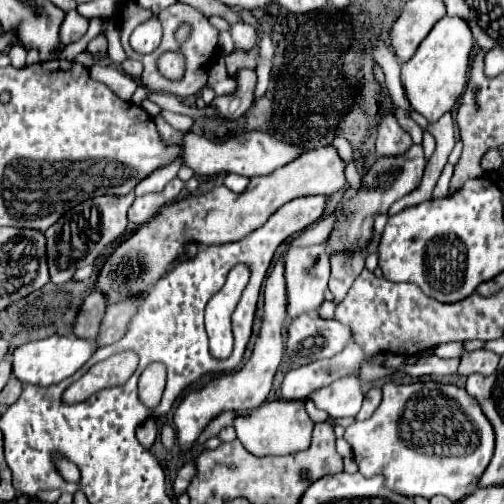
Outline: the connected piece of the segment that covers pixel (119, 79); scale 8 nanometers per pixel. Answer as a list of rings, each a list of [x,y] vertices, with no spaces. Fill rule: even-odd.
[[[93,64],[91,66],[91,74],[95,80],[107,84],[121,100],[131,100],[133,92],[137,90],[137,80],[133,80],[133,76],[125,74],[123,70],[115,68],[115,66],[105,66],[105,64]]]

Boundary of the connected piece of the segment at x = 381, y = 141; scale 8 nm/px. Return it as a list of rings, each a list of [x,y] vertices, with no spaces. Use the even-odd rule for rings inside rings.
[[[393,112],[387,114],[379,124],[377,136],[377,156],[403,156],[411,148],[411,138],[401,130]]]

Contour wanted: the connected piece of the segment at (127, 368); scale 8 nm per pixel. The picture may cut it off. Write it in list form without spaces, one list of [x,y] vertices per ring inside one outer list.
[[[121,352],[113,358],[107,358],[95,366],[89,368],[87,374],[83,374],[77,382],[73,382],[61,396],[65,404],[83,402],[95,392],[103,388],[111,388],[117,384],[123,384],[137,368],[137,356],[133,352]]]

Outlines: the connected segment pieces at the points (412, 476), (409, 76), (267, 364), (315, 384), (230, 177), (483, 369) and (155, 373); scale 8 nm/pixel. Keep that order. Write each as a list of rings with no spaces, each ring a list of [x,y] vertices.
[[[387,382],[383,386],[383,400],[373,416],[363,422],[353,422],[345,430],[345,440],[351,444],[353,458],[363,476],[383,476],[389,490],[403,494],[411,500],[415,496],[431,500],[433,496],[443,494],[451,502],[461,502],[465,496],[473,494],[473,490],[479,488],[481,474],[487,468],[495,446],[493,428],[481,412],[477,400],[471,398],[465,388],[437,382]]]
[[[445,16],[425,36],[421,46],[413,54],[413,58],[403,64],[401,80],[407,92],[409,104],[415,112],[423,114],[427,122],[437,122],[445,112],[449,112],[455,106],[455,102],[463,94],[473,46],[475,46],[475,40],[469,24],[459,16],[453,16],[453,18]]]
[[[279,262],[273,272],[267,276],[265,280],[265,314],[263,314],[263,324],[261,330],[257,334],[257,340],[253,344],[253,352],[249,362],[235,372],[227,372],[227,374],[219,374],[215,378],[211,378],[201,390],[193,390],[187,392],[181,402],[177,404],[175,412],[173,412],[173,424],[175,424],[175,432],[177,432],[177,444],[181,450],[189,450],[195,442],[195,438],[203,432],[203,428],[221,412],[225,410],[241,410],[241,412],[249,412],[259,408],[273,386],[273,378],[277,374],[277,366],[281,364],[285,354],[285,338],[283,336],[283,322],[287,320],[285,314],[285,278],[283,278],[283,262]]]
[[[351,342],[341,354],[329,360],[317,360],[307,366],[293,368],[285,374],[281,384],[281,398],[283,400],[307,400],[309,394],[315,390],[329,386],[337,378],[355,376],[355,370],[365,360],[363,350]]]
[[[227,174],[225,176],[225,182],[223,182],[229,190],[233,190],[233,192],[243,192],[245,188],[247,188],[247,184],[249,184],[249,180],[245,178],[245,176],[237,176],[237,174]]]
[[[481,348],[481,350],[465,352],[461,356],[461,364],[459,364],[457,372],[463,374],[463,376],[475,374],[475,372],[479,372],[483,376],[489,376],[491,372],[495,372],[497,364],[499,364],[499,356],[495,352],[491,352],[491,350]]]
[[[159,362],[149,364],[139,378],[139,400],[145,402],[147,408],[155,408],[161,400],[165,388],[165,366]]]

